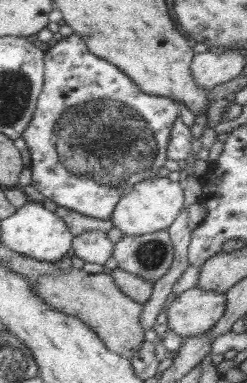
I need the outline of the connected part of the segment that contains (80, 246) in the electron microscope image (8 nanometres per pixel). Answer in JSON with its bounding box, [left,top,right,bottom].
[72,231,114,265]

